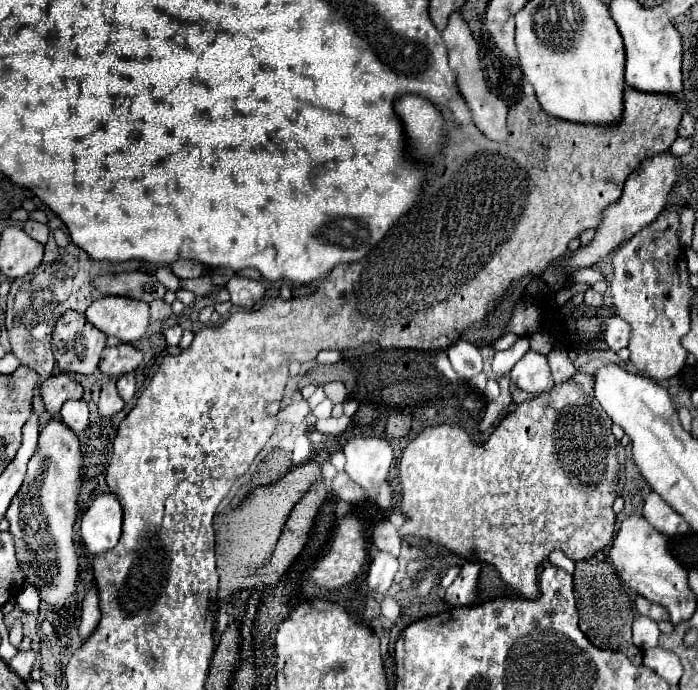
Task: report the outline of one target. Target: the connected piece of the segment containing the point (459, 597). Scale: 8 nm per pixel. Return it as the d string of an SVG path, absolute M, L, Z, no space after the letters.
M466 562L458 574L458 578L452 582L452 586L446 590L446 600L452 606L468 606L476 600L476 582L478 582L480 564L478 562Z

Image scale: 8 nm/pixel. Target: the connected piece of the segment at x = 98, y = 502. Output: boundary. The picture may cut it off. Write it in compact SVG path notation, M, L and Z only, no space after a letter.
M114 494L98 496L80 522L84 546L90 554L112 550L122 532L122 508Z

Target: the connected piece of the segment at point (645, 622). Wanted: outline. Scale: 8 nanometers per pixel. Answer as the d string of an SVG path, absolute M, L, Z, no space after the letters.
M648 617L636 618L632 625L632 640L638 648L652 648L658 645L660 630L658 624Z

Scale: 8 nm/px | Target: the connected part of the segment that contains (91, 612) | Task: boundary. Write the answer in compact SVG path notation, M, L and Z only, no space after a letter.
M90 584L90 588L86 590L84 602L82 602L82 624L80 624L80 638L86 640L96 624L100 620L100 600L98 600L98 588L96 584Z

